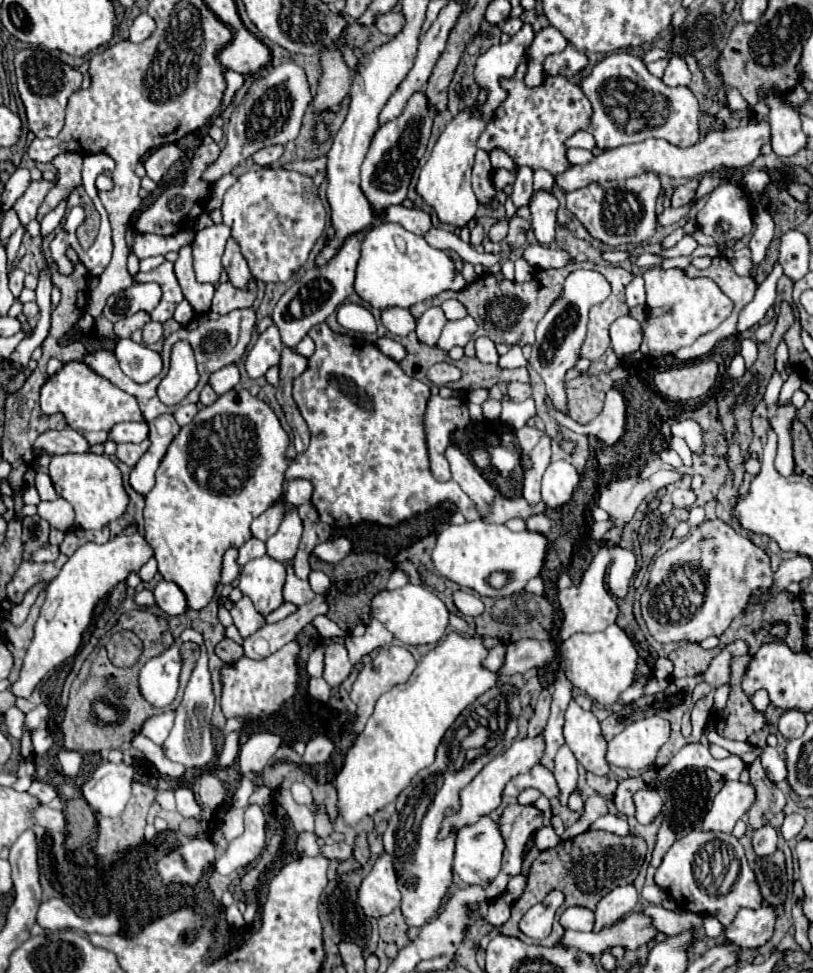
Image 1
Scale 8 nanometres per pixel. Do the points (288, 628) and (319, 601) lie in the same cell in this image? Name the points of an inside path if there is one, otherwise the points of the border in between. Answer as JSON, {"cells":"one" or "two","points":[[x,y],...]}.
{"cells":"one","points":[[306,618]]}

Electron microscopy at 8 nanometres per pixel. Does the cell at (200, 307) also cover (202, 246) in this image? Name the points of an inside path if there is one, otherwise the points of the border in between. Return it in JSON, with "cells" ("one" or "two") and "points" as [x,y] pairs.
{"cells":"two","points":[[191,246],[193,256],[193,269],[197,281],[202,284],[213,284],[214,286],[216,286]]}

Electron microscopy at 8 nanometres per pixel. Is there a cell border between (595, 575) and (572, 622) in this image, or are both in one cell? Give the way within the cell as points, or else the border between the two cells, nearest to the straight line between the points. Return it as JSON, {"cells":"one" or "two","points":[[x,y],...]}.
{"cells":"one","points":[[584,599]]}

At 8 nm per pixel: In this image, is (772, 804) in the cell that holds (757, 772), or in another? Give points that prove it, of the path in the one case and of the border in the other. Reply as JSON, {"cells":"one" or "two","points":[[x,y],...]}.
{"cells":"one","points":[[764,788]]}

